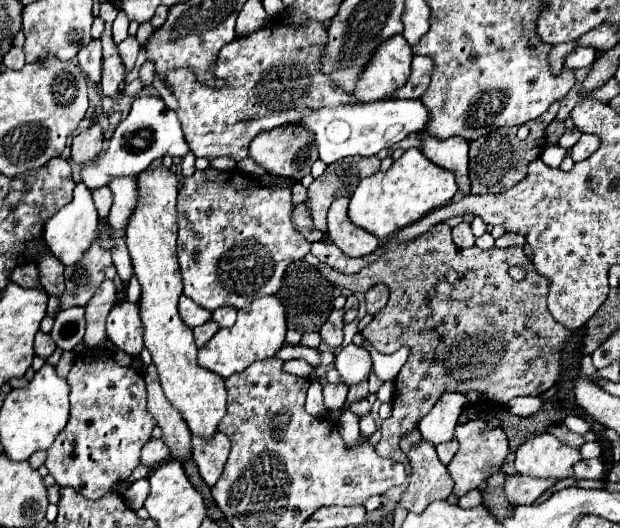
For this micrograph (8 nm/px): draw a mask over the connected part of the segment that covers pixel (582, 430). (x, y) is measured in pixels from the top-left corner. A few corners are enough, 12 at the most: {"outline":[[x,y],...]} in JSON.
{"outline":[[579,416],[566,417],[566,424],[576,434],[590,432],[590,424]]}

